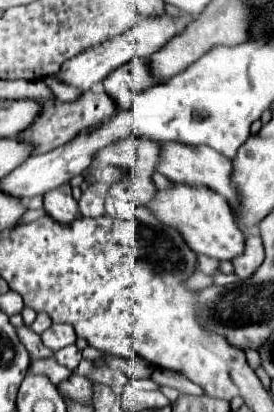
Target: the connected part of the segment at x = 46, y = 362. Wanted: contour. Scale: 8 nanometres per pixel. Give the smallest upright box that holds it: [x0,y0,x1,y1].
[28,357,70,385]

